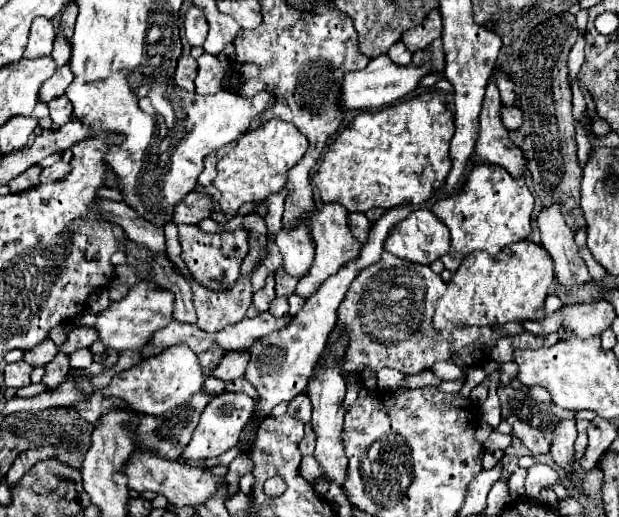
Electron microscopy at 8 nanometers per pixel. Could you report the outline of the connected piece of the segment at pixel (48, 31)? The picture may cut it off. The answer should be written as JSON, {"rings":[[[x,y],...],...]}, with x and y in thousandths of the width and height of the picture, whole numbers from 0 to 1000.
{"rings":[[[55,37],[48,56],[48,79],[39,99],[39,114],[61,114],[84,103],[90,60],[78,37]]]}

